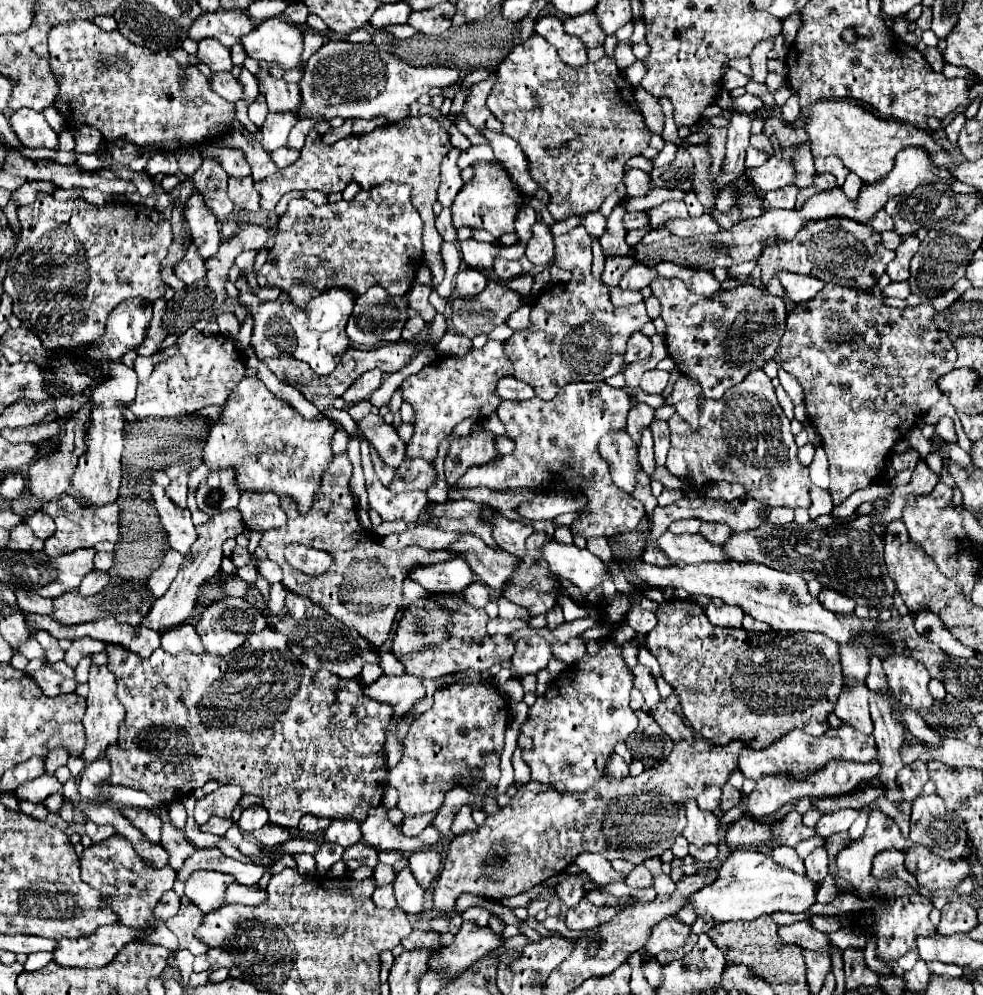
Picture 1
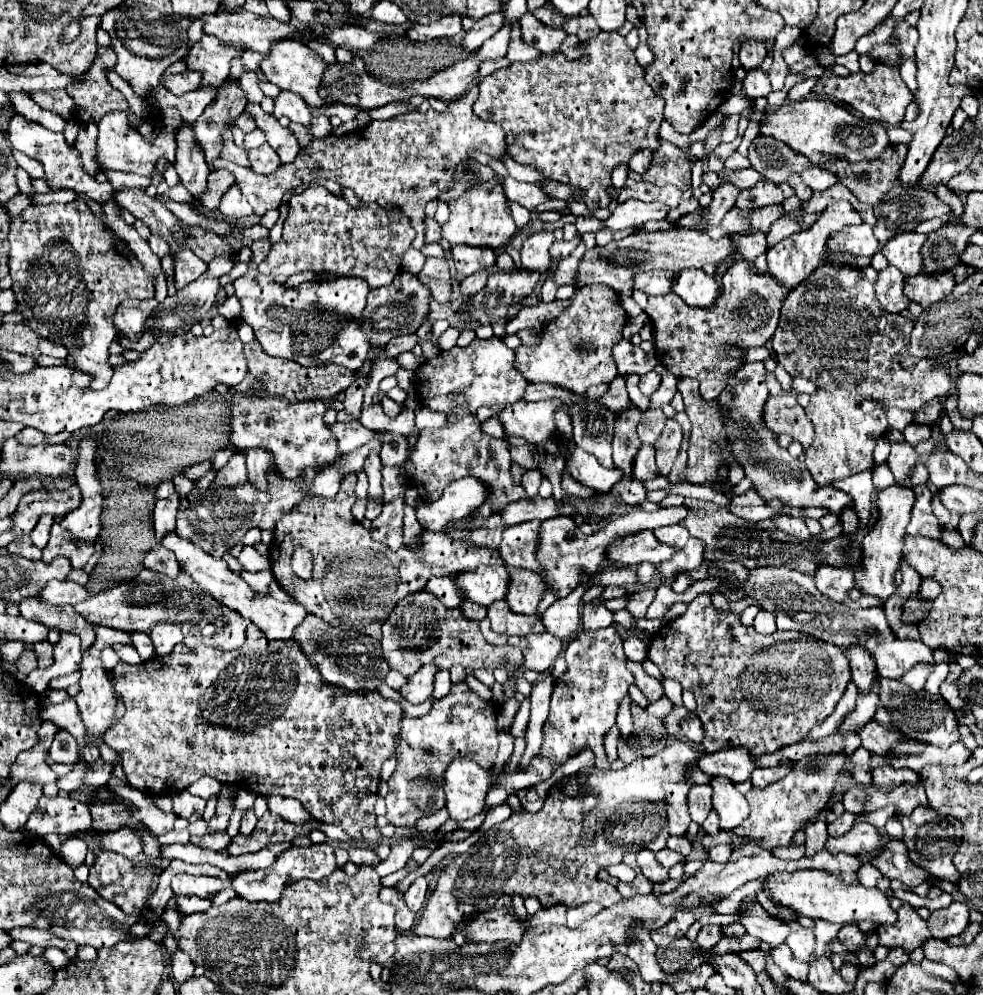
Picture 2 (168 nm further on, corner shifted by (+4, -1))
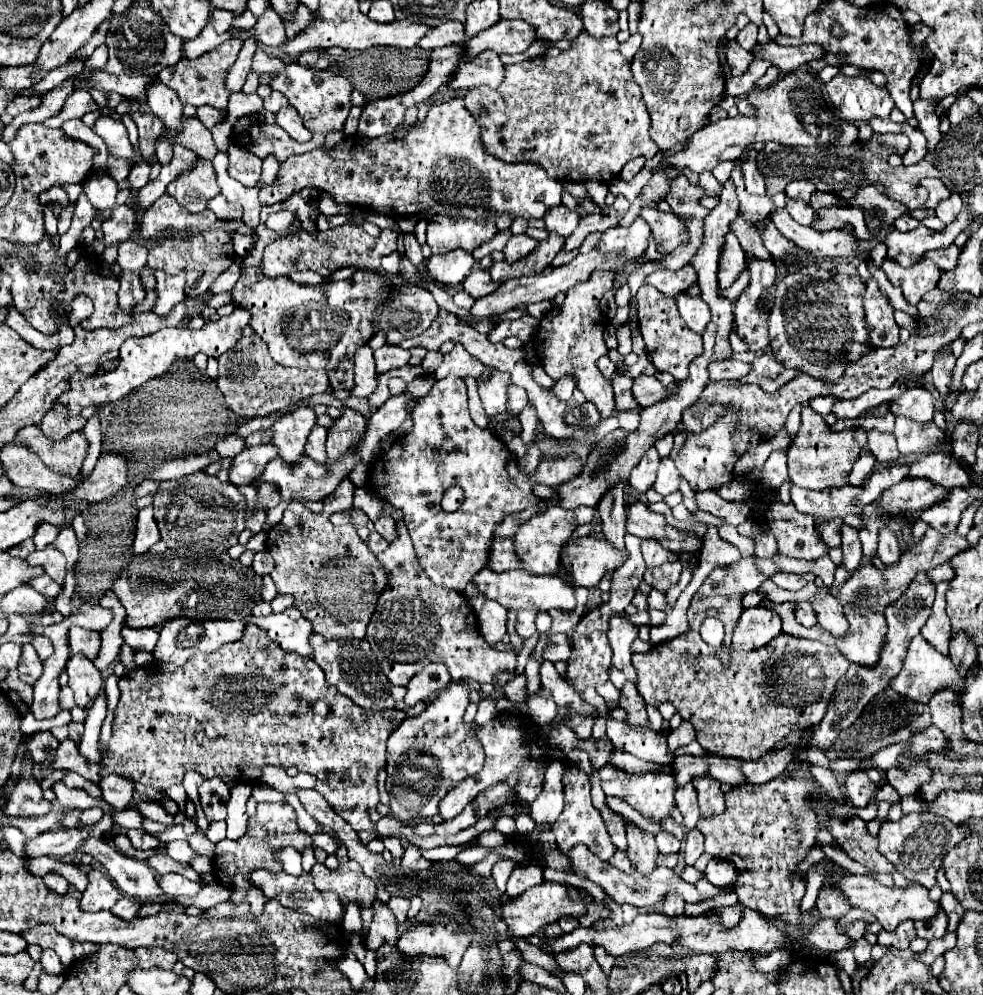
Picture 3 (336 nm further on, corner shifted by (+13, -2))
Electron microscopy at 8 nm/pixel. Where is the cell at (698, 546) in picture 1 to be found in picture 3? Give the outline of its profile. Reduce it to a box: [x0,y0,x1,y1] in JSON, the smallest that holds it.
[562,537,628,587]

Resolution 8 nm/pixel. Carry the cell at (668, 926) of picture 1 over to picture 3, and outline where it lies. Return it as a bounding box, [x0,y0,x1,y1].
[662,893,684,919]

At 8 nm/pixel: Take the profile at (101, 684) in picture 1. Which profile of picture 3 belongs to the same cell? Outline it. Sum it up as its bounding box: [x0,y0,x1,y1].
[66,657,104,709]

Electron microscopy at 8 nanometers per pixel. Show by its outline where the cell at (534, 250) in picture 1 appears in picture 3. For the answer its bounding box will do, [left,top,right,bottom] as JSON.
[502,233,540,263]

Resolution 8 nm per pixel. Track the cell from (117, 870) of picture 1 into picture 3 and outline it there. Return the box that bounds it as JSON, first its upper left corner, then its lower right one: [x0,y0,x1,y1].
[80,869,122,911]

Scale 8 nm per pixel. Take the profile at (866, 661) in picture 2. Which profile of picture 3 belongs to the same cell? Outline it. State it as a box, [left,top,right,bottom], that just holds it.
[810,595,848,639]

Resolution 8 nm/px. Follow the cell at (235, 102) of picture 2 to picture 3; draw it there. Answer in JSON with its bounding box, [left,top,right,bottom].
[224,39,256,93]

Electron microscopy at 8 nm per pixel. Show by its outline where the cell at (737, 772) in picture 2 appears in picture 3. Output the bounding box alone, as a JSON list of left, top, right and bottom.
[672,755,708,785]

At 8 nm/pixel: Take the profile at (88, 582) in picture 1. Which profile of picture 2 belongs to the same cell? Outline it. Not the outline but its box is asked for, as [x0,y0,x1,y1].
[41,580,87,606]

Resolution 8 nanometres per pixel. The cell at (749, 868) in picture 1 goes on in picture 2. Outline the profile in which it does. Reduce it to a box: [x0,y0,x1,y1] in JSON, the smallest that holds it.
[763,870,897,924]

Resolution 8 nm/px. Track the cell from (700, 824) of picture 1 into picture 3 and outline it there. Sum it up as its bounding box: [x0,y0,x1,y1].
[602,775,678,823]

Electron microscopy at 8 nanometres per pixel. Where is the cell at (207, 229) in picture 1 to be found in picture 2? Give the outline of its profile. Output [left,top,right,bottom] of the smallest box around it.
[175,122,211,196]

